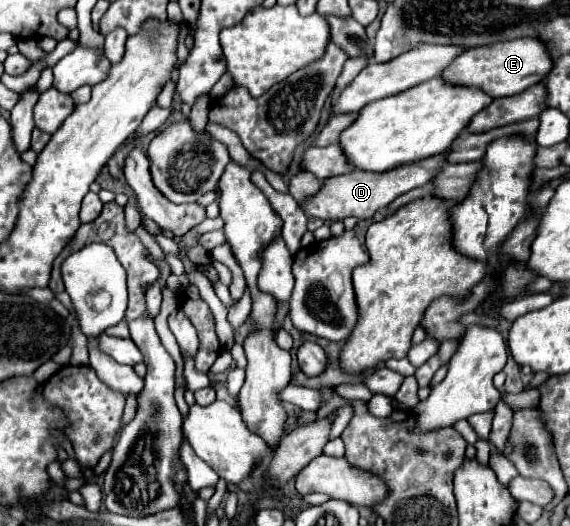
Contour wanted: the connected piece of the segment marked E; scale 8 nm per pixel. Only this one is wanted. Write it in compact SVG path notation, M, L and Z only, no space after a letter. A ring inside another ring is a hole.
M514 38L504 42L494 42L488 46L470 48L462 58L456 58L450 64L450 70L442 74L442 78L450 84L468 84L474 88L482 88L492 98L504 98L514 96L526 90L532 84L542 82L550 70L554 68L554 60L550 56L550 50L540 38Z

